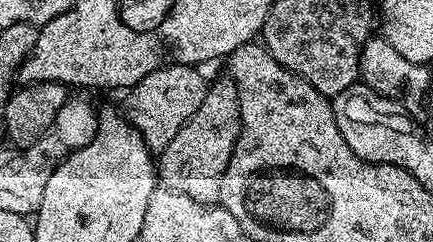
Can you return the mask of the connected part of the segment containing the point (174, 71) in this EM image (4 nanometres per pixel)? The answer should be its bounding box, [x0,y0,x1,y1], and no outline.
[124,63,207,154]

